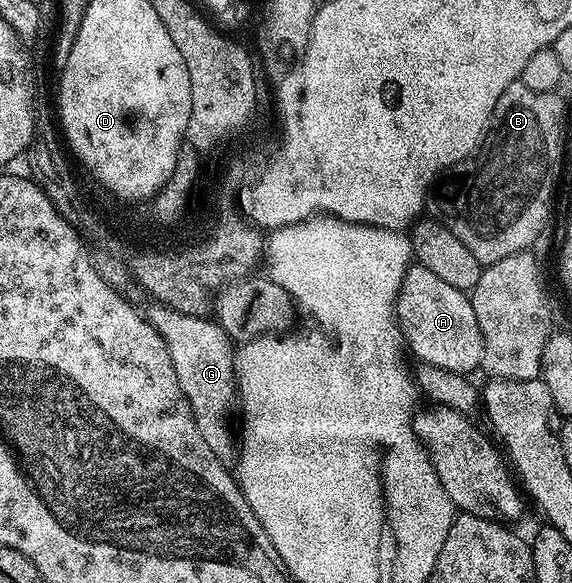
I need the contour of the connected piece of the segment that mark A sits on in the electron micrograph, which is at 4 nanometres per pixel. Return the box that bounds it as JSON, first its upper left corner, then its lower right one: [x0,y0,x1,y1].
[395,263,483,375]

